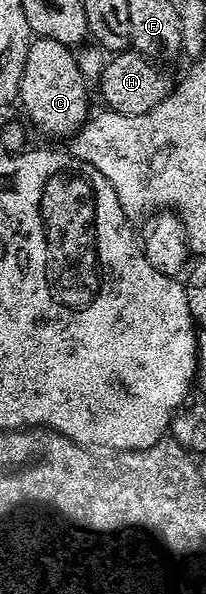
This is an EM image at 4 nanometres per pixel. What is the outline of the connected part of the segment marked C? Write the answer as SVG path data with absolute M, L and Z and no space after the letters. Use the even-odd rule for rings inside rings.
M34 39L27 50L19 104L25 107L29 120L45 136L71 138L90 119L89 88L85 75L79 70L74 49L63 42Z

